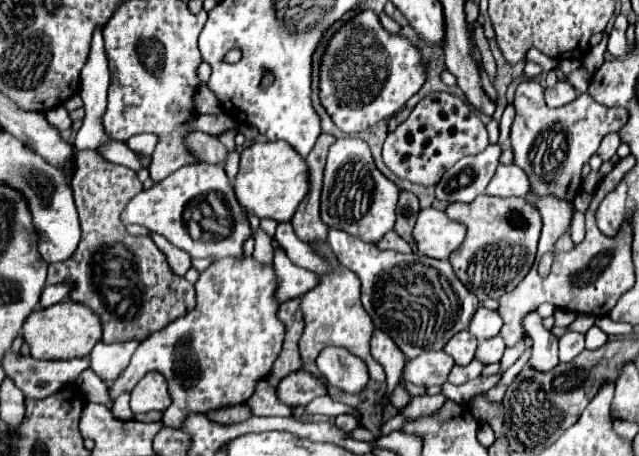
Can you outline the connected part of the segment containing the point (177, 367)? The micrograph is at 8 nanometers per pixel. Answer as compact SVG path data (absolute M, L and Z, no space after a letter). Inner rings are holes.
M252 256L220 258L212 262L196 282L198 304L192 314L172 320L168 326L140 342L130 360L130 366L110 388L110 398L116 400L122 392L134 388L146 372L160 372L166 378L172 396L172 404L161 418L162 424L168 428L182 428L188 414L208 414L210 410L244 404L254 394L256 384L270 374L272 364L282 350L286 326L276 316L280 306L276 302L276 286L278 278L274 266L262 266Z

